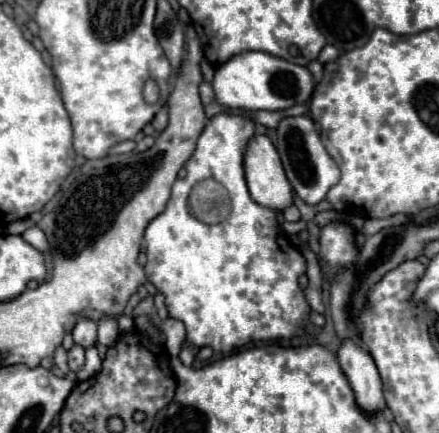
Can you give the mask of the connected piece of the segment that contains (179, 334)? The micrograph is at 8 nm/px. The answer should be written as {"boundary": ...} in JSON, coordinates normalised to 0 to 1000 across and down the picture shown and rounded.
{"boundary":[[[383,732],[374,741],[369,764],[378,774],[378,801],[383,801],[383,811],[392,820],[405,820],[410,806],[415,806],[415,797],[419,797],[419,788],[424,788],[424,755],[419,755],[419,746],[405,741],[405,737]]]}

